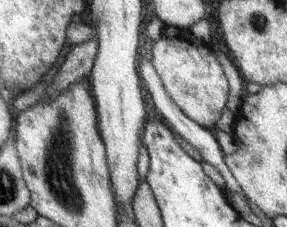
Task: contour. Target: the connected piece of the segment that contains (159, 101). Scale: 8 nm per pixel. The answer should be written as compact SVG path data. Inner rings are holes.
M146 50L144 52L144 56L141 58L140 72L142 83L146 86L146 89L148 89L150 99L152 99L152 103L154 103L154 109L158 109L158 113L168 121L168 125L170 125L170 127L174 129L174 131L178 133L184 141L193 145L200 152L204 161L210 163L210 165L213 165L218 171L220 171L222 177L225 179L226 186L245 199L246 195L244 190L241 188L241 184L237 181L237 178L233 176L233 172L229 169L229 166L225 164L225 153L221 149L221 145L218 143L216 136L209 132L205 126L198 125L198 122L195 122L193 118L189 118L177 105L177 102L169 96L169 92L165 88L165 84L161 80L161 76L153 66L153 62L151 58L149 58L149 53Z

